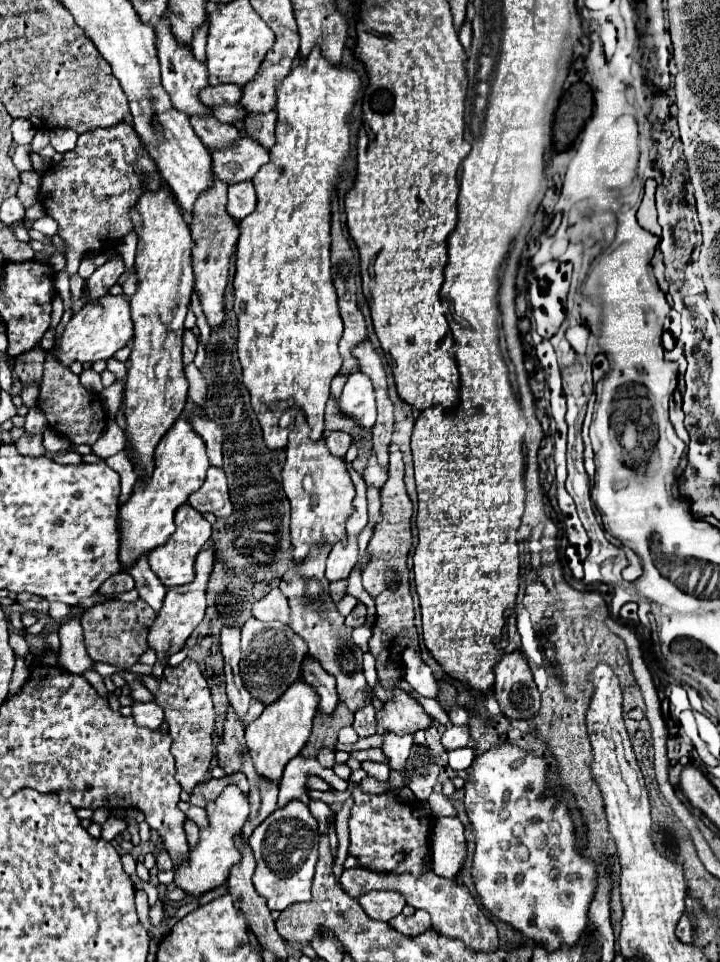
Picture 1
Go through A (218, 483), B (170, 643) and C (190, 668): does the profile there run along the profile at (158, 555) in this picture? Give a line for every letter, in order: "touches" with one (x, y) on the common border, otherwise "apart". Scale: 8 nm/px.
A: touches (194, 507)
B: touches (194, 573)
C: apart

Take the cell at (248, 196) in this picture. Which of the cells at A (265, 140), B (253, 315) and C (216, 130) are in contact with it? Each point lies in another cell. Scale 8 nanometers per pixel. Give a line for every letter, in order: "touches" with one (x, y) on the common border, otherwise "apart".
A: apart
B: touches (256, 202)
C: apart

